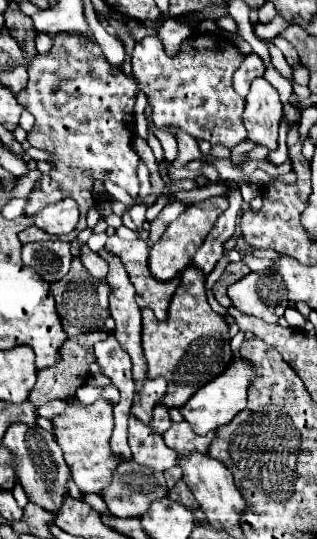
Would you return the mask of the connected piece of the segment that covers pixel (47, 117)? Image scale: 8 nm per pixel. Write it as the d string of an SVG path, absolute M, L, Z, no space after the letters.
M56 35L54 47L50 49L50 55L36 55L30 61L28 67L28 85L24 91L16 95L18 103L28 107L28 111L36 117L34 129L28 135L28 143L32 147L42 147L54 155L50 163L56 165L56 169L50 175L42 175L42 179L36 183L36 187L30 193L30 203L26 205L26 215L34 217L38 211L48 207L50 203L58 203L60 199L74 199L80 207L80 221L76 227L76 233L80 233L86 227L86 213L92 207L92 183L94 179L100 181L111 180L123 187L132 195L138 195L140 181L136 175L138 169L138 155L132 149L132 137L134 137L134 99L138 85L134 79L126 77L122 69L110 67L98 49L96 43L90 43L84 35Z

